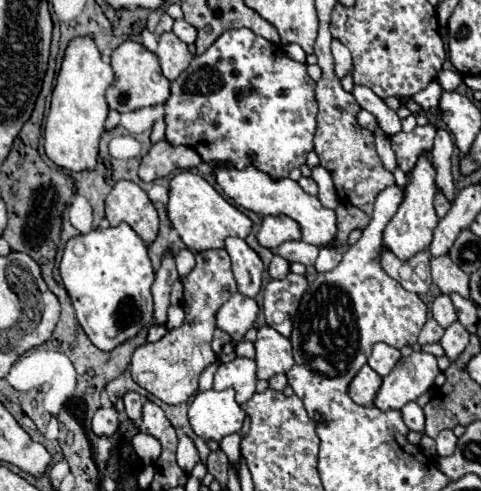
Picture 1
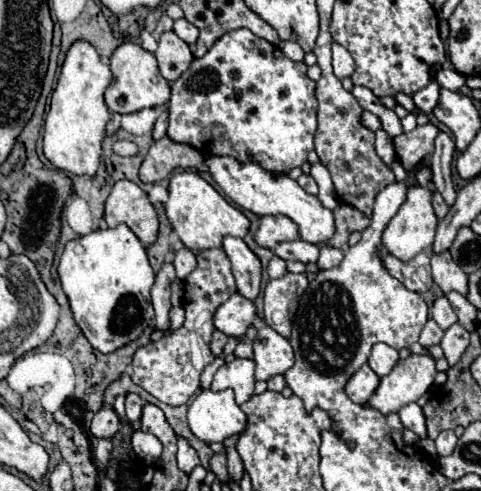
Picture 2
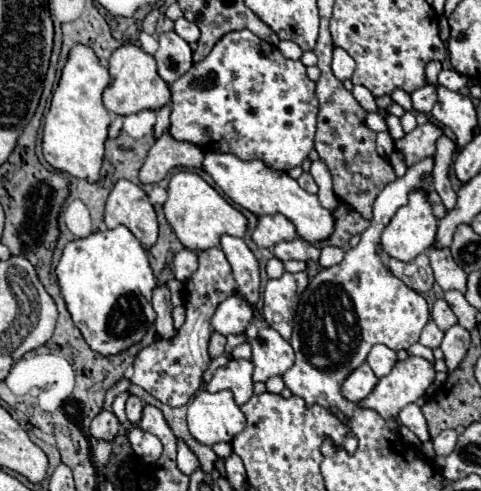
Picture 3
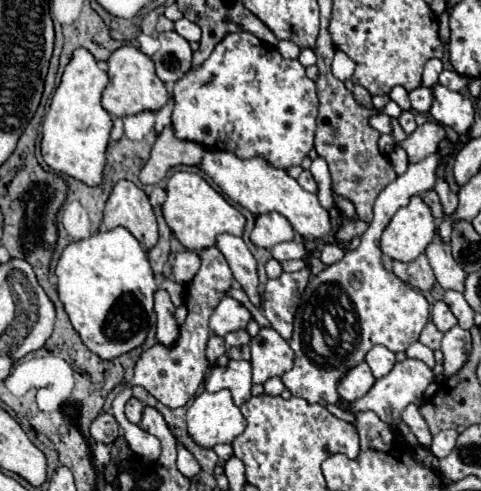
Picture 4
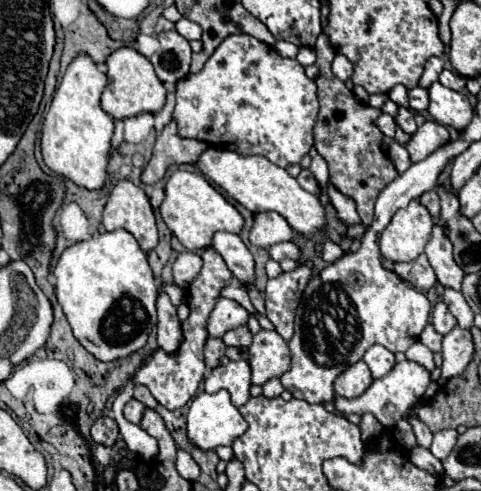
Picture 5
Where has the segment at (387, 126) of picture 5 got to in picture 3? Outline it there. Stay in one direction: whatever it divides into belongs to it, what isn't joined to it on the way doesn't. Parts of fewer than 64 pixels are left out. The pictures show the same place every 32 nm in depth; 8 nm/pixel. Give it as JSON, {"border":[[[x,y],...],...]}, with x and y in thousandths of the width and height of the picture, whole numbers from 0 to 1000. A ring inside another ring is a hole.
{"border":[[[765,228],[757,240],[757,253],[778,265],[778,269],[802,269],[802,253],[798,253],[798,236],[794,232],[773,232]]]}

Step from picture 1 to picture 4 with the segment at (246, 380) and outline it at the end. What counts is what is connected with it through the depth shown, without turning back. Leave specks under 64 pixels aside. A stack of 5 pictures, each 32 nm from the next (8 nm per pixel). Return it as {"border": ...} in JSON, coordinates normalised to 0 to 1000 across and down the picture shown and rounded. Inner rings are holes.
{"border":[[[478,733],[474,745],[453,745],[428,770],[428,794],[453,798],[474,790],[486,823],[503,827],[524,807],[524,745],[511,733]]]}

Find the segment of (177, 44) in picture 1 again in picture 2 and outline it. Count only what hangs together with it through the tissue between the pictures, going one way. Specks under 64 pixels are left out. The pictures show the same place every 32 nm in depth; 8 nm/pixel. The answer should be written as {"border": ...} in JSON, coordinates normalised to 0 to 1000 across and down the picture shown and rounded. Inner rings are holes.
{"border":[[[341,65],[328,86],[328,102],[320,110],[328,118],[333,151],[362,167],[378,147],[391,143],[399,126],[399,106],[383,81],[374,81],[362,65]]]}

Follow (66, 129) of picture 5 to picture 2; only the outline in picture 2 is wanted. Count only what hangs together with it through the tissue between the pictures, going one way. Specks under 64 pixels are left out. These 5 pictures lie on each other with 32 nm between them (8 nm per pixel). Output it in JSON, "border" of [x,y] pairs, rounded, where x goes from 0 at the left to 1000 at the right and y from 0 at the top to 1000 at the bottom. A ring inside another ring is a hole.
{"border":[[[158,81],[129,130],[116,179],[108,187],[104,228],[91,248],[91,318],[125,346],[146,354],[195,358],[212,318],[212,281],[229,224],[216,208],[216,183],[233,167],[229,134],[212,126],[200,98],[179,81]]]}

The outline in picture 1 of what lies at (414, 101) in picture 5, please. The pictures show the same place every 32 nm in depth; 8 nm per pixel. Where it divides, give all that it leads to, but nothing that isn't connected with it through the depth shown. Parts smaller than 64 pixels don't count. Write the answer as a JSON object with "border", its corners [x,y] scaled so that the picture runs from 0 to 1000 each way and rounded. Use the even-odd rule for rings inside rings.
{"border":[[[898,167],[890,171],[881,183],[873,183],[861,204],[881,220],[881,224],[894,224],[894,220],[906,220],[915,212],[915,196],[919,196],[919,179],[911,167]]]}

